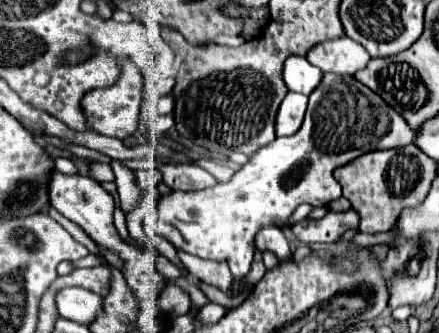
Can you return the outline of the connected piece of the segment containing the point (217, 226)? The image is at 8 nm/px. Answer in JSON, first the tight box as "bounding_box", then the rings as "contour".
{"bounding_box":[155,74,415,276],"contour":[[[325,74],[325,80],[321,82],[321,86],[309,96],[305,122],[295,134],[285,136],[285,138],[275,138],[267,146],[259,148],[227,184],[217,184],[215,188],[191,190],[191,192],[171,190],[169,194],[163,194],[157,204],[155,232],[167,238],[175,248],[191,252],[199,258],[227,262],[233,276],[245,276],[251,268],[251,262],[257,250],[255,236],[261,228],[287,226],[291,220],[291,214],[297,210],[299,204],[309,202],[313,206],[327,206],[331,200],[337,200],[339,196],[342,196],[342,188],[333,178],[333,170],[337,166],[345,166],[351,160],[359,158],[361,154],[367,154],[373,150],[403,148],[405,144],[413,142],[413,138],[415,138],[415,132],[409,128],[405,118],[395,108],[385,104],[375,92],[369,92],[369,88],[357,84],[357,80],[351,76]]]}

